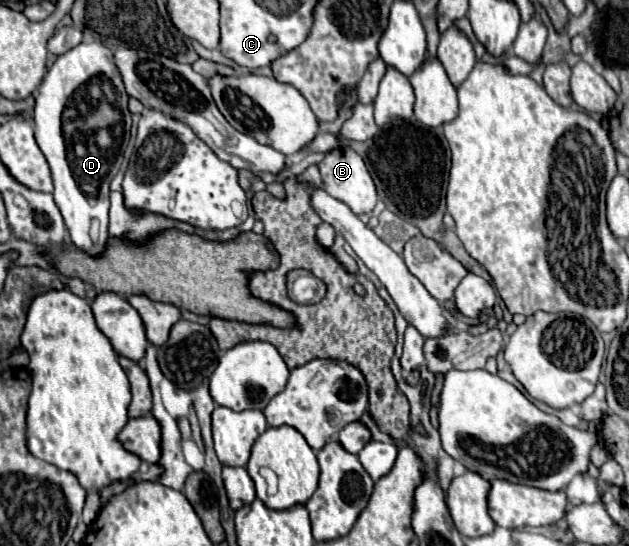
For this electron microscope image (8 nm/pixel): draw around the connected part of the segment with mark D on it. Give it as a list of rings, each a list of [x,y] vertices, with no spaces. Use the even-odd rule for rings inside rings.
[[[100,41],[80,43],[60,55],[54,65],[48,69],[38,93],[36,93],[36,107],[34,107],[34,133],[40,151],[44,153],[54,179],[54,201],[64,217],[68,227],[70,241],[76,249],[84,251],[86,255],[100,257],[106,251],[108,235],[108,187],[114,175],[118,173],[124,157],[124,149],[130,139],[130,125],[132,113],[128,111],[128,93],[124,91],[124,83],[120,79],[120,71],[116,71],[114,53],[108,45]],[[94,77],[104,77],[116,89],[116,111],[114,119],[108,121],[108,137],[104,137],[102,129],[90,133],[90,137],[78,137],[78,129],[64,131],[62,129],[62,111],[70,99],[70,95],[84,83]]]

